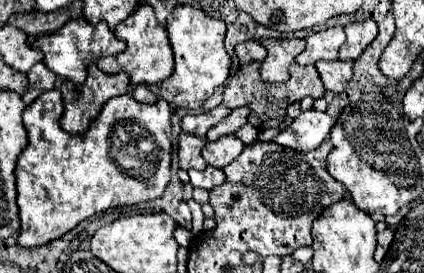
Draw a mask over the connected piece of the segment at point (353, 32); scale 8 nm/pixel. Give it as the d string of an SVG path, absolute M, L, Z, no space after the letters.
M371 18L357 20L345 26L345 34L347 34L347 40L339 50L339 58L355 60L367 48L367 44L377 36L377 24Z

